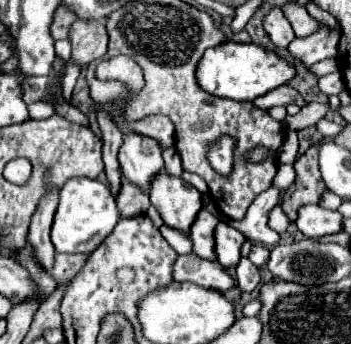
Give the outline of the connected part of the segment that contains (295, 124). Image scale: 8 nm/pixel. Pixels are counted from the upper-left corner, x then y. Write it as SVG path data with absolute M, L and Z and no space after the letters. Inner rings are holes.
M310 103L304 109L300 109L298 115L294 115L294 117L288 115L284 125L286 125L286 129L292 129L292 131L300 131L302 127L312 127L312 125L316 125L318 119L322 119L328 113L328 109L330 109L330 105L326 105L326 103Z

